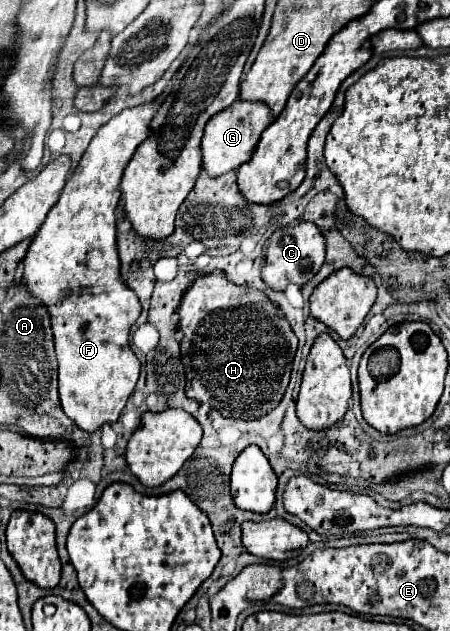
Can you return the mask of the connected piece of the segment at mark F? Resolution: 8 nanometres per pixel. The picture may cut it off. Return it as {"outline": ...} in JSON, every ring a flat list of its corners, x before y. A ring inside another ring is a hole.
{"outline":[[162,95,142,105,124,109,98,129,78,167,66,181,58,203,50,209,44,225,34,235,22,259,22,283,28,293,32,293,48,309,50,315,58,359,58,391,62,409,84,431,96,431,104,423,116,421,140,375,140,361,130,347,130,329,140,317,140,301,120,279,120,259,116,251,116,207,120,201,118,183,124,167,128,165,134,149,148,137,150,121,160,103]]}

